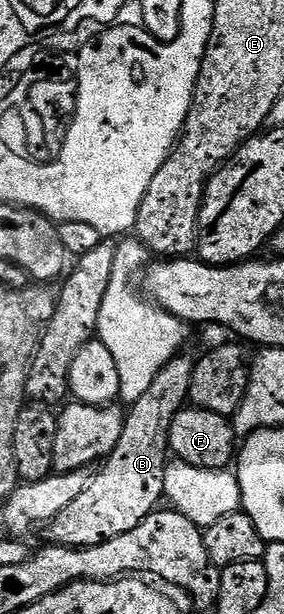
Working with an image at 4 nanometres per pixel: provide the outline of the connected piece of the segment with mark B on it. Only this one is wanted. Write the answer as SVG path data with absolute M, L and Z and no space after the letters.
M177 356L170 364L163 366L153 380L149 392L145 392L141 400L130 403L125 414L121 440L117 440L117 448L113 448L111 455L102 463L103 471L92 477L89 488L86 488L73 504L62 509L55 519L46 524L48 543L72 546L75 550L79 550L82 546L96 546L117 536L125 536L125 532L133 532L133 528L137 528L149 515L154 514L160 503L164 501L165 472L171 448L169 432L173 428L173 420L188 405L195 372L196 359L183 357Z

